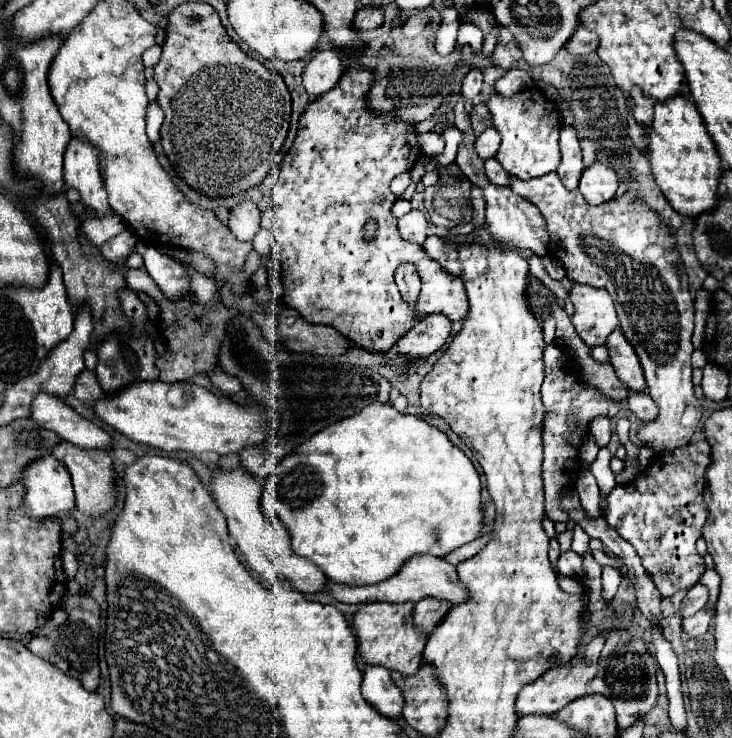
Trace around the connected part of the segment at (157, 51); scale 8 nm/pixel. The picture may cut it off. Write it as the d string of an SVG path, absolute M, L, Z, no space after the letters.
M157 44L143 52L143 64L145 66L155 66L159 62L159 58L161 58L161 46L157 46Z

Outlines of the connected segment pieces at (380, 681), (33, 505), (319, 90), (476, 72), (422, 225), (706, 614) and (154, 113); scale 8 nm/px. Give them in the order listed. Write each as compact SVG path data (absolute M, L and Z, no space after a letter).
M367 666L363 674L363 686L361 686L363 698L373 704L381 714L389 718L397 718L403 708L401 690L393 686L389 678L389 670L381 666Z
M53 456L35 460L21 480L27 486L25 514L35 518L51 518L75 508L75 492L69 470Z
M335 50L317 52L317 56L313 56L303 68L303 88L311 98L317 98L339 82L341 72L341 58Z
M471 68L463 80L463 96L469 100L475 100L481 92L481 84L483 84L483 76L479 68Z
M411 210L403 218L399 218L399 232L407 242L423 244L427 238L427 218L419 210Z
M705 608L705 610L699 610L697 614L693 614L691 618L685 618L683 620L683 634L703 636L711 628L713 616L715 616L715 608Z
M151 100L147 104L147 118L145 118L145 122L147 122L147 136L149 136L149 140L151 142L159 140L159 128L163 124L163 110L159 108L157 100Z

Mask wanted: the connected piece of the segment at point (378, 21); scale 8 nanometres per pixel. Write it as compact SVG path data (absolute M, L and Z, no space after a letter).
M363 8L363 10L359 10L357 16L355 16L357 28L367 28L367 30L371 30L371 28L383 26L383 22L385 22L385 16L383 16L383 10L379 10L379 8Z

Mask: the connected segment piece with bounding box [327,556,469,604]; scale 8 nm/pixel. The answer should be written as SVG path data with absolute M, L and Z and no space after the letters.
M415 556L405 562L401 572L397 572L389 580L383 580L373 586L347 586L347 584L329 582L327 588L335 600L347 602L347 604L363 604L369 600L373 600L373 602L407 602L407 600L419 602L425 596L447 600L451 604L469 602L469 590L465 584L461 584L461 580L457 576L457 568L453 564L445 562L443 558L435 558L435 556Z

